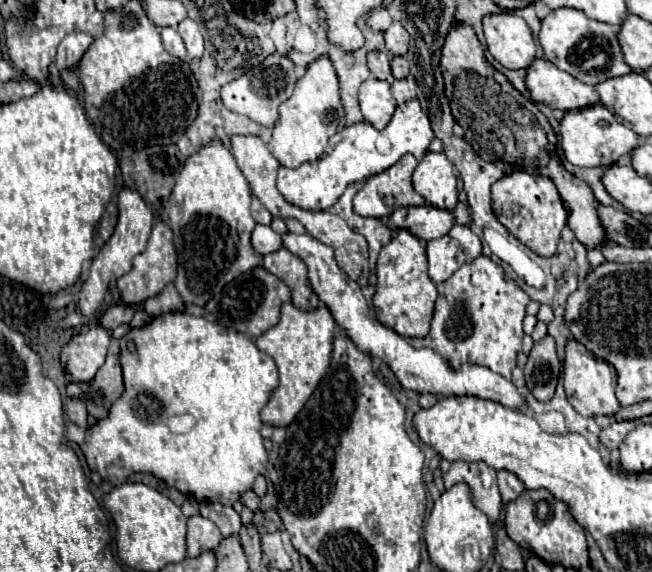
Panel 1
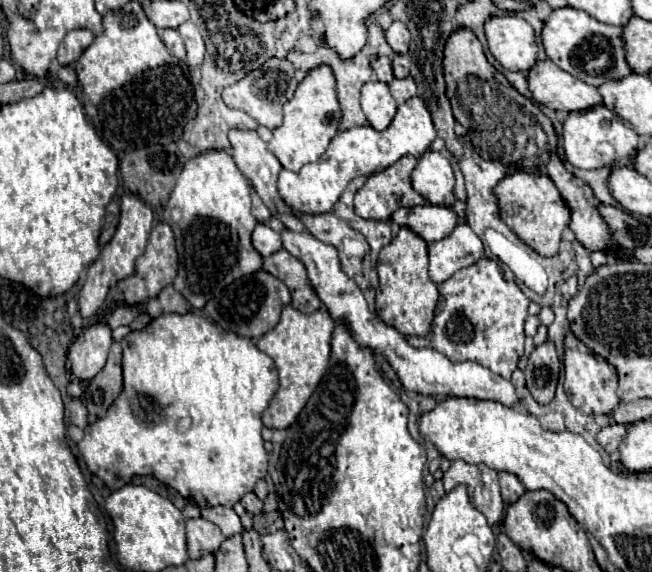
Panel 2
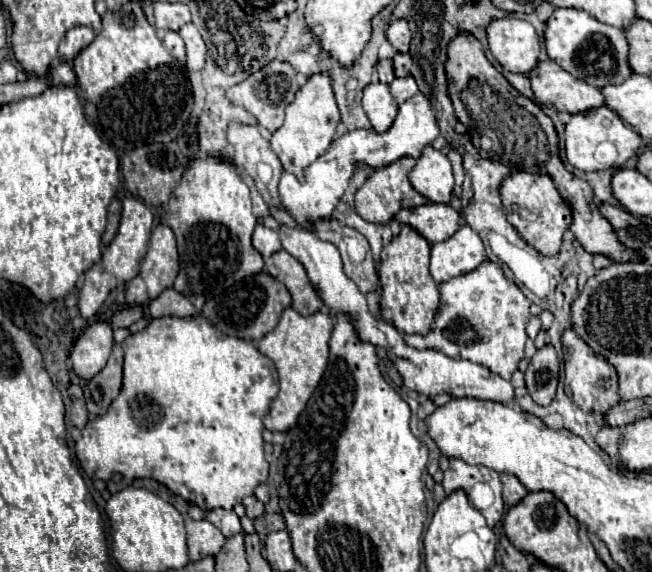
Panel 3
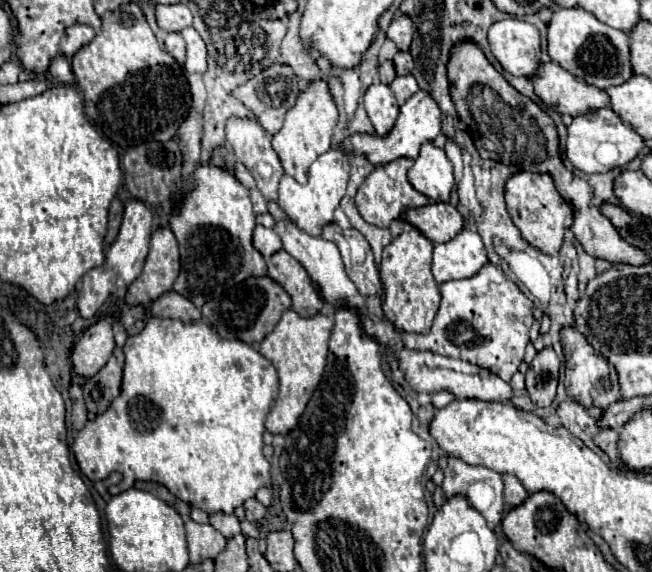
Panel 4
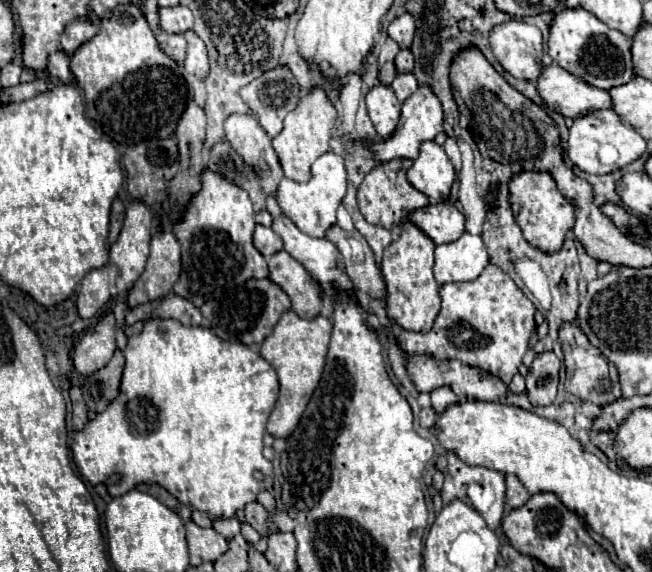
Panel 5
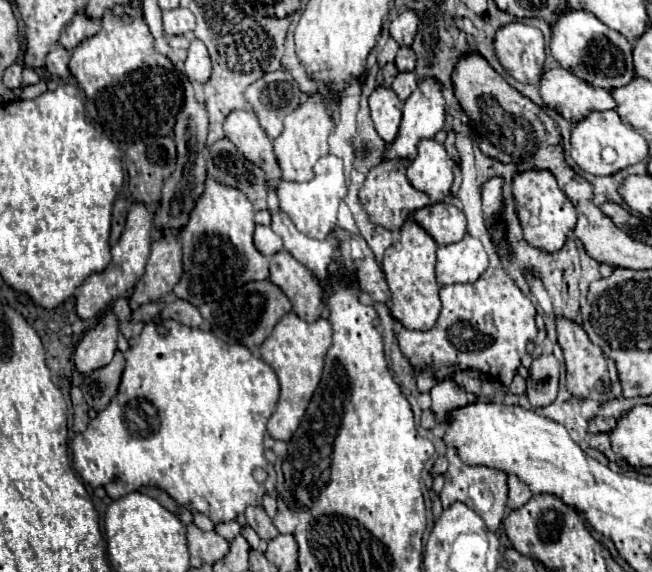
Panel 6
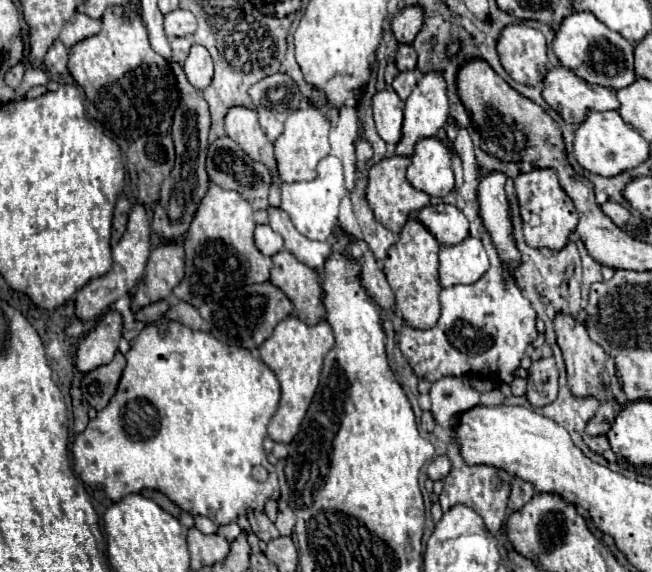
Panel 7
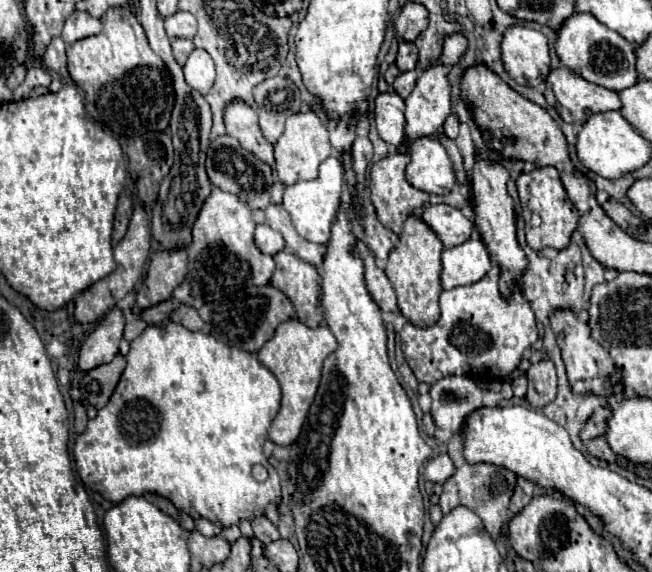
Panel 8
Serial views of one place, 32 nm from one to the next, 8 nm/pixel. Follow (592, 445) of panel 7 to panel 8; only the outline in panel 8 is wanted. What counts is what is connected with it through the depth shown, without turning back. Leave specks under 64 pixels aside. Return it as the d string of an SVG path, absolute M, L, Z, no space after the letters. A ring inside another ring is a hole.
M598 436L598 438L594 438L594 440L588 440L588 442L586 442L586 448L588 448L588 452L590 452L592 456L596 456L596 458L600 458L600 460L606 460L606 462L612 462L612 460L614 460L612 450L608 448L608 442L606 442L604 436Z

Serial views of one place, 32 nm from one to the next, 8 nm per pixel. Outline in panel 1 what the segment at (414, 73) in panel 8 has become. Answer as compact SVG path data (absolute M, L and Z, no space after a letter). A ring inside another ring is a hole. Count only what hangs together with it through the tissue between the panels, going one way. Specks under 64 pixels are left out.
M408 76L404 80L394 80L392 82L392 96L396 98L398 104L412 100L416 96L416 82L412 80L412 76Z

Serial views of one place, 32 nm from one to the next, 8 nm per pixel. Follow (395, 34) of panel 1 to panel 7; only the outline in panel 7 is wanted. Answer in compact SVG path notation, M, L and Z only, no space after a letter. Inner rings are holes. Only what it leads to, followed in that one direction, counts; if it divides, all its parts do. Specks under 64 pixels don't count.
M406 6L394 20L392 20L392 32L398 42L412 44L416 34L424 26L424 10L420 6Z

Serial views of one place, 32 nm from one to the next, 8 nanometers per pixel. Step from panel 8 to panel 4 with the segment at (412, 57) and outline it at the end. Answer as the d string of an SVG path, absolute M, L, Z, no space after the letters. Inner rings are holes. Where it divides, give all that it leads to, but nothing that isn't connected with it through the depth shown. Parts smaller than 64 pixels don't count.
M398 52L398 54L394 56L394 66L396 66L396 74L398 74L398 76L410 74L410 72L412 72L412 64L414 64L414 60L412 60L410 52Z

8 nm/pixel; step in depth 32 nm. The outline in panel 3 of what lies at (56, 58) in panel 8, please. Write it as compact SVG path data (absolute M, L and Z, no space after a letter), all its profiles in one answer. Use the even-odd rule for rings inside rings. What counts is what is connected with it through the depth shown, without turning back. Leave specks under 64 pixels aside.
M60 60L52 70L50 70L54 82L60 82L60 84L66 84L66 86L74 86L76 84L76 74L72 70L72 64L70 62L64 62Z

